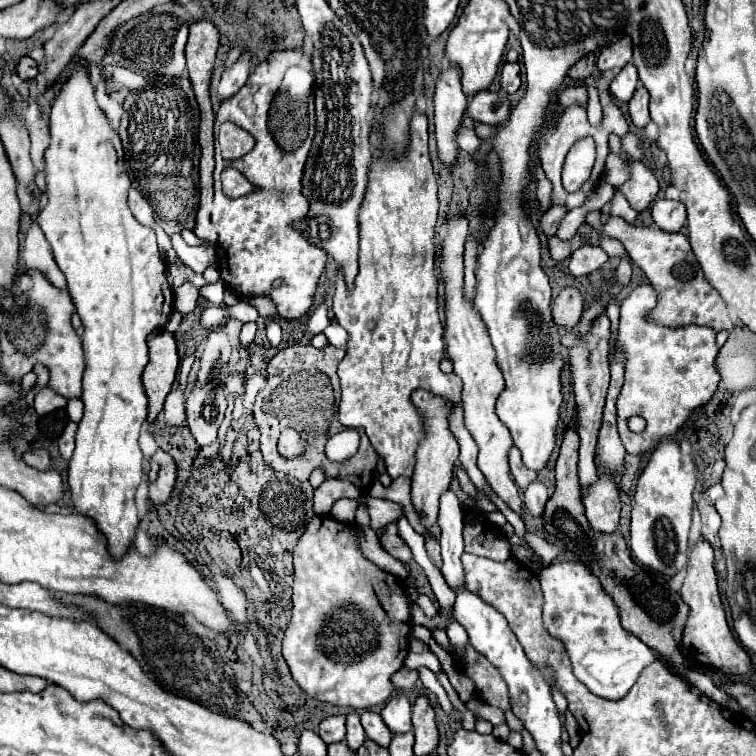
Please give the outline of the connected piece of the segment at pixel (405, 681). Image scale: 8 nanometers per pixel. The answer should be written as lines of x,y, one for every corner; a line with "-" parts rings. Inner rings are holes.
402,666
402,668
392,676
394,686
400,688
400,690
412,688
412,686
416,684
416,680
418,680
418,672
416,672
416,670
410,670
410,668
406,668
406,666

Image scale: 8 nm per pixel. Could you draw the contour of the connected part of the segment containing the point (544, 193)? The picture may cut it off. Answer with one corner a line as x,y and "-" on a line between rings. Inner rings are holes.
536,160
536,168
534,168
534,181
536,184
536,200
539,202
539,205
543,210
549,209
552,205
552,184
546,178
541,168
541,164
538,164
538,160

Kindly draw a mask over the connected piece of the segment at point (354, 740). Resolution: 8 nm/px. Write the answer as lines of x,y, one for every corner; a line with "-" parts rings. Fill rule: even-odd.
356,712
346,716
346,730
348,730
346,744
356,752
364,744
364,740
366,740
366,732
364,732
364,728
360,724
360,716

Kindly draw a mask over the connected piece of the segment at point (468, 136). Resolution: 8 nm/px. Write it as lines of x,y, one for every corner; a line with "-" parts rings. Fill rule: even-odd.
466,116
466,118
464,118
464,124
460,126
458,144
460,144
460,148
462,148
466,154
476,154
478,148
480,148
480,144
482,144
482,140
478,138
478,134
474,132
474,124
476,124
476,122
474,122
470,116

